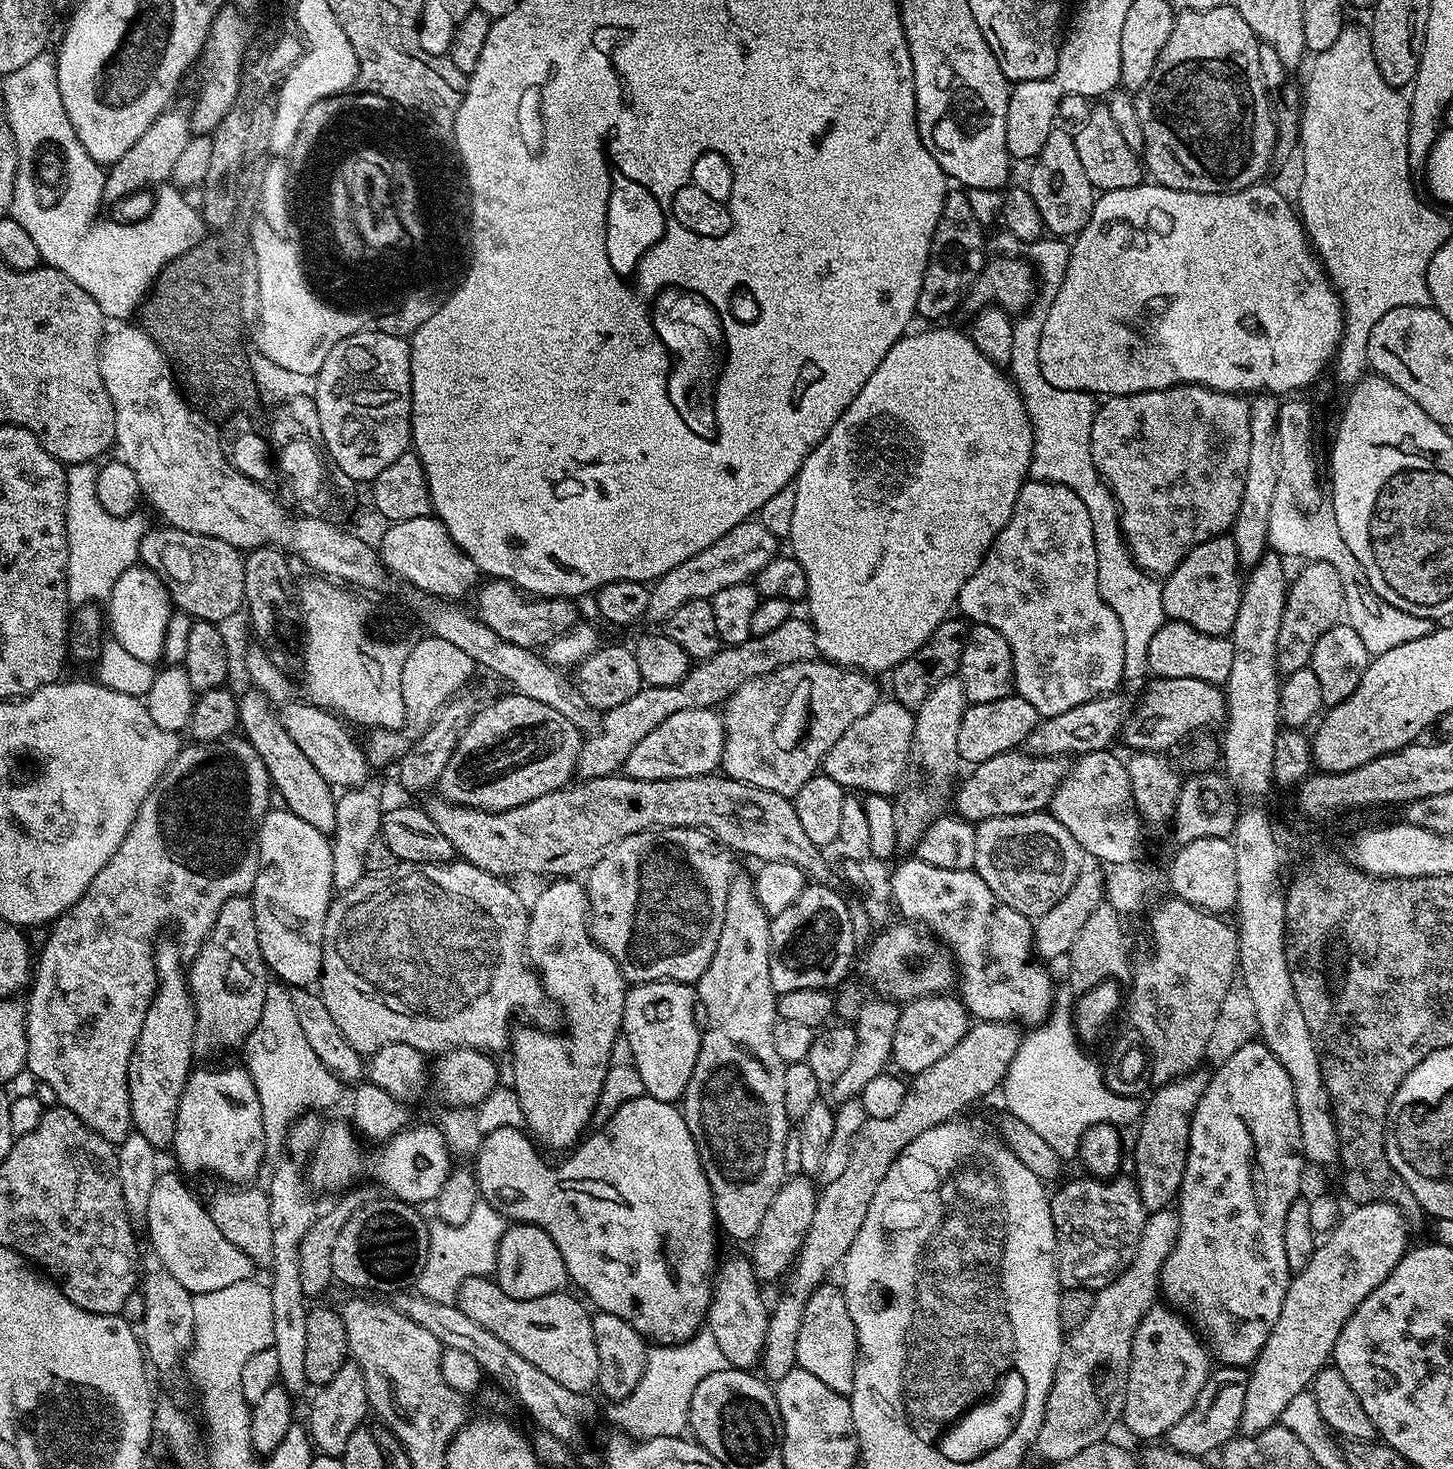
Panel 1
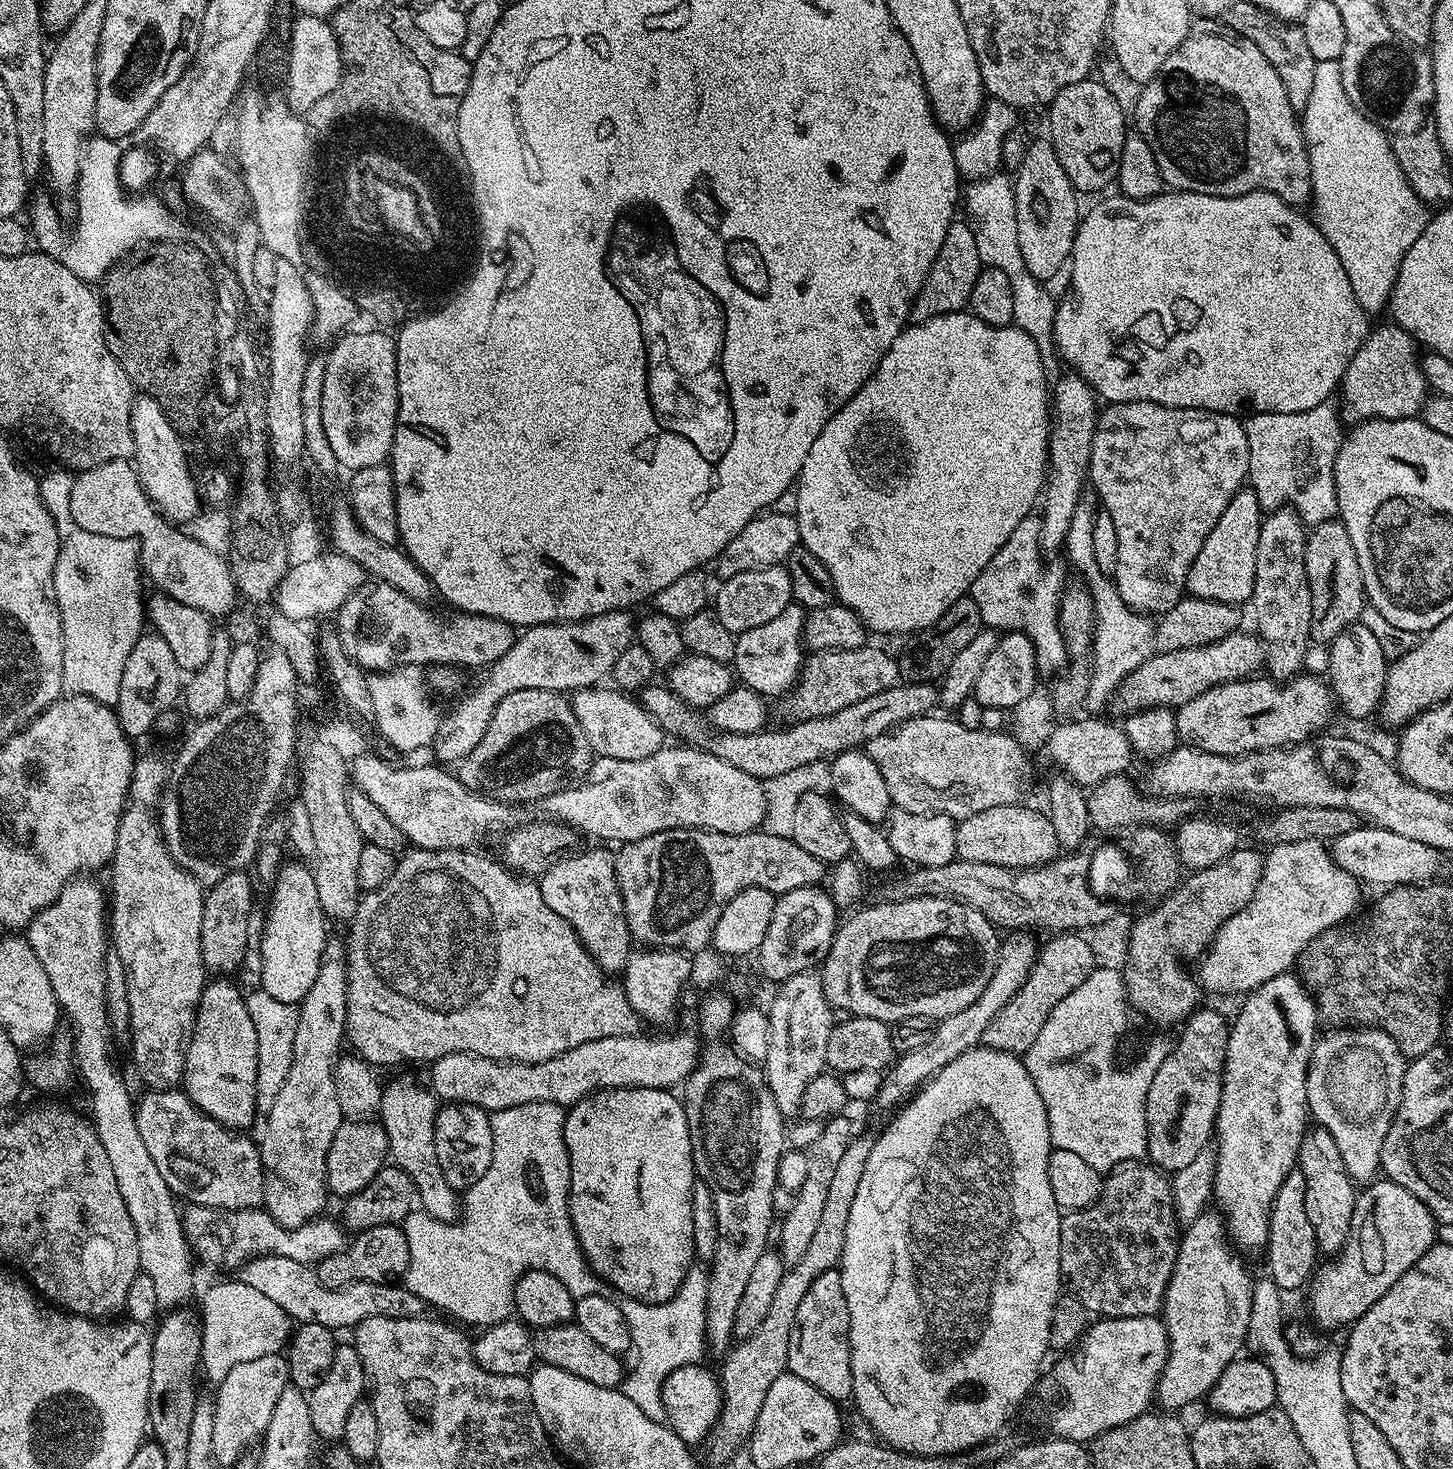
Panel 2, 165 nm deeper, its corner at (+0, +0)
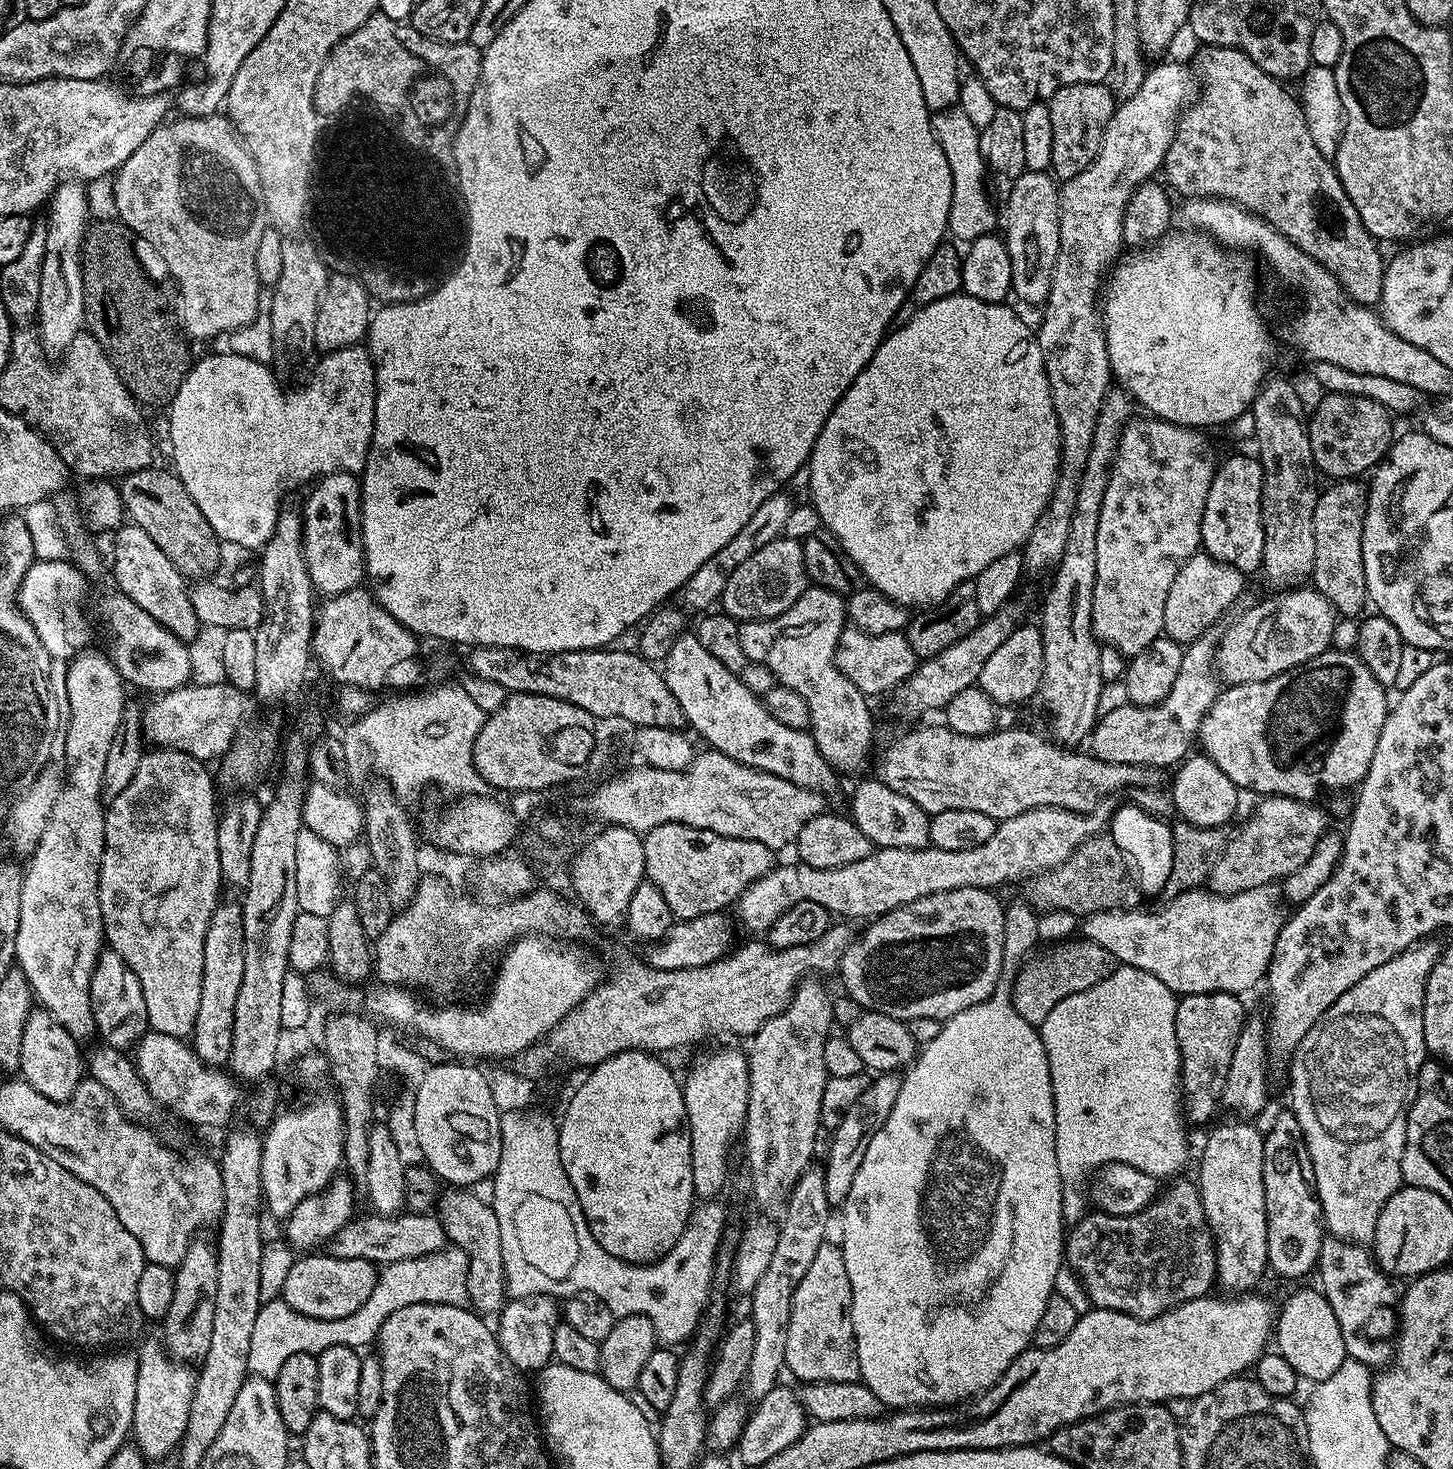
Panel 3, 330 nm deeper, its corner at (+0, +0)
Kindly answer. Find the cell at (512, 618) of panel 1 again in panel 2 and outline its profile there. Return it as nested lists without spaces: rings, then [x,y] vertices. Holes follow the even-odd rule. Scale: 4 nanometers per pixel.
[[[376,582],[363,594],[352,596],[340,607],[335,617],[335,627],[346,655],[372,674],[393,666],[425,666],[424,664],[461,664],[464,668],[484,670],[489,664],[502,658],[506,650],[510,650],[518,635],[513,625],[498,618],[458,611],[453,611],[452,616],[439,616],[429,608],[427,603],[418,603],[394,586]],[[364,616],[369,616],[376,627],[369,636],[360,636],[360,623],[363,622]]]

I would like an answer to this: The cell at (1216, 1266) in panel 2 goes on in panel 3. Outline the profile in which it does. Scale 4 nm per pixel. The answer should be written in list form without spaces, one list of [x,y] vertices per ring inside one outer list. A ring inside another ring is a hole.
[[[1232,1118],[1229,1124],[1220,1124],[1208,1136],[1208,1141],[1204,1144],[1204,1153],[1200,1156],[1200,1180],[1198,1187],[1202,1198],[1202,1210],[1208,1219],[1208,1229],[1216,1241],[1216,1279],[1219,1287],[1224,1287],[1228,1294],[1248,1294],[1260,1280],[1263,1272],[1269,1271],[1268,1267],[1268,1243],[1266,1242],[1266,1190],[1262,1186],[1262,1158],[1264,1157],[1264,1132],[1256,1129],[1255,1123],[1249,1122],[1244,1118]]]

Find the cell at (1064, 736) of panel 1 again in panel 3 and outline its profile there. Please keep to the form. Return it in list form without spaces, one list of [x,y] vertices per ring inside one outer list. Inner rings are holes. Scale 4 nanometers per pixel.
[[[1315,587],[1289,588],[1268,595],[1272,596],[1246,609],[1224,633],[1219,633],[1214,671],[1225,685],[1266,682],[1291,668],[1308,664],[1310,658],[1332,648],[1338,613]]]

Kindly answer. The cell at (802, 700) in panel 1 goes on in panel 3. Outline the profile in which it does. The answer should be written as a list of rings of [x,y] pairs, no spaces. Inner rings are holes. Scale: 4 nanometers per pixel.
[[[848,626],[845,627],[844,633],[838,638],[838,646],[836,647],[838,670],[842,670],[842,674],[846,674],[846,678],[850,678],[850,682],[854,682],[854,686],[858,686],[858,690],[862,690],[864,695],[869,698],[875,698],[879,692],[891,693],[914,671],[917,663],[918,657],[914,654],[914,650],[910,650],[910,642],[904,632],[891,632],[890,634],[875,636]]]

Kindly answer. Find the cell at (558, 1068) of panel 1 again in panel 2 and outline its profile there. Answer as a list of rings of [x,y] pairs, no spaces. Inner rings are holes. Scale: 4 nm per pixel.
[[[596,846],[600,848],[588,848],[585,852],[581,850],[573,851],[571,854],[565,854],[559,858],[550,867],[548,867],[543,876],[539,877],[538,883],[542,890],[542,898],[546,898],[546,906],[550,906],[550,910],[554,910],[554,914],[558,914],[562,918],[566,918],[566,922],[580,935],[580,941],[584,944],[584,949],[596,959],[596,965],[601,968],[606,974],[623,973],[624,967],[628,965],[628,959],[631,958],[634,951],[634,941],[630,934],[630,926],[626,922],[626,914],[624,913],[624,903],[622,902],[622,894],[618,886],[618,878],[616,877],[616,856],[613,853],[608,853],[604,846]]]

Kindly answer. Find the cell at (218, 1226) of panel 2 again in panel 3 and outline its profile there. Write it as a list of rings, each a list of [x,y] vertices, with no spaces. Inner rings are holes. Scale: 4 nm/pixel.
[[[379,1214],[357,1215],[342,1226],[330,1241],[331,1255],[338,1258],[362,1258],[377,1266],[422,1258],[445,1247],[444,1227],[432,1214],[397,1214],[393,1217]]]

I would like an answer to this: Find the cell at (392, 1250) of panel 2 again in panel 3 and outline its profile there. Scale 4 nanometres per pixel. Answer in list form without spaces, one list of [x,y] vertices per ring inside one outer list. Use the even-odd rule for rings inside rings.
[[[304,1254],[293,1259],[286,1285],[288,1305],[298,1314],[306,1314],[310,1318],[326,1318],[337,1320],[346,1318],[370,1298],[376,1285],[377,1265],[362,1258],[338,1258],[331,1254]]]

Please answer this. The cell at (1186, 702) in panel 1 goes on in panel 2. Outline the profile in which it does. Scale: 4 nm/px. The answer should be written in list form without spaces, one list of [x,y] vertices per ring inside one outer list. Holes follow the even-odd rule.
[[[1301,674],[1292,680],[1285,680],[1277,683],[1271,678],[1263,678],[1264,680],[1256,680],[1260,678],[1249,678],[1246,680],[1235,680],[1229,684],[1219,684],[1210,690],[1206,690],[1204,694],[1198,694],[1198,698],[1194,698],[1190,702],[1186,702],[1181,708],[1175,709],[1176,713],[1176,735],[1185,745],[1197,748],[1198,750],[1206,750],[1210,754],[1222,754],[1223,756],[1241,756],[1247,752],[1264,752],[1268,748],[1286,748],[1293,744],[1303,744],[1315,737],[1317,734],[1323,733],[1324,728],[1332,720],[1332,708],[1334,710],[1334,697],[1332,689],[1321,677],[1311,674]]]

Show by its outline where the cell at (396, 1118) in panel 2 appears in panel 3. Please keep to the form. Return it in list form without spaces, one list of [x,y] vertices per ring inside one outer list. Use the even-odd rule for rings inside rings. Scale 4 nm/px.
[[[452,1186],[444,1191],[438,1196],[438,1219],[444,1227],[445,1237],[468,1256],[468,1298],[471,1307],[480,1314],[499,1313],[506,1303],[506,1289],[502,1262],[502,1229],[498,1226],[498,1214],[494,1214],[492,1205],[487,1199],[479,1200],[472,1193],[475,1191],[465,1190],[460,1186]]]

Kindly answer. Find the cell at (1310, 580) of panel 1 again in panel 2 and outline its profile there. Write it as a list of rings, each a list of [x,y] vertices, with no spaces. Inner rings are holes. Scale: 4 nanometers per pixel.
[[[1339,519],[1327,520],[1315,525],[1307,533],[1306,542],[1306,578],[1310,586],[1312,599],[1312,639],[1317,644],[1328,644],[1342,630],[1346,630],[1360,619],[1360,611],[1366,606],[1364,595],[1364,579],[1358,566],[1358,554],[1354,554],[1354,542],[1350,542],[1350,534],[1346,534],[1346,526]]]

